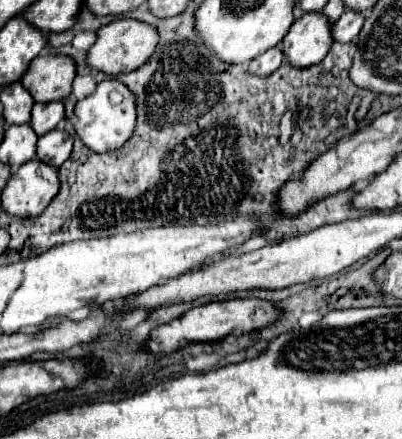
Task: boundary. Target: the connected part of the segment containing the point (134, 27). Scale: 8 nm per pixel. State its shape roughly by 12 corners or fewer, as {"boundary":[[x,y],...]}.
{"boundary":[[141,20],[97,30],[87,64],[111,76],[149,60],[159,34]]}

